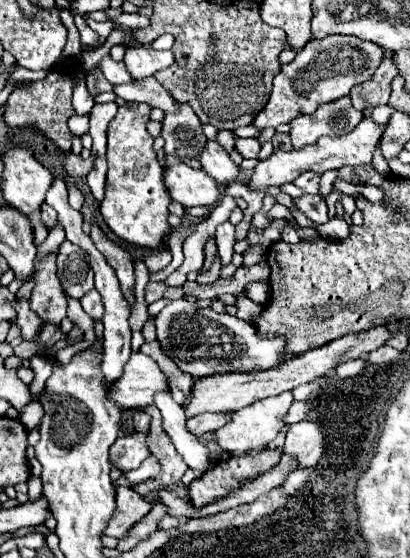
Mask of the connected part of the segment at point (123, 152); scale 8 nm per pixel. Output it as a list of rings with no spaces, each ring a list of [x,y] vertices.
[[[126,103],[118,107],[116,117],[108,125],[108,173],[106,173],[106,197],[100,205],[100,211],[104,215],[104,221],[108,227],[124,241],[142,245],[142,247],[160,247],[162,237],[168,231],[168,205],[172,199],[168,199],[168,191],[164,191],[164,181],[160,175],[164,175],[162,165],[158,163],[158,157],[152,149],[154,137],[146,131],[150,109],[140,103]]]

